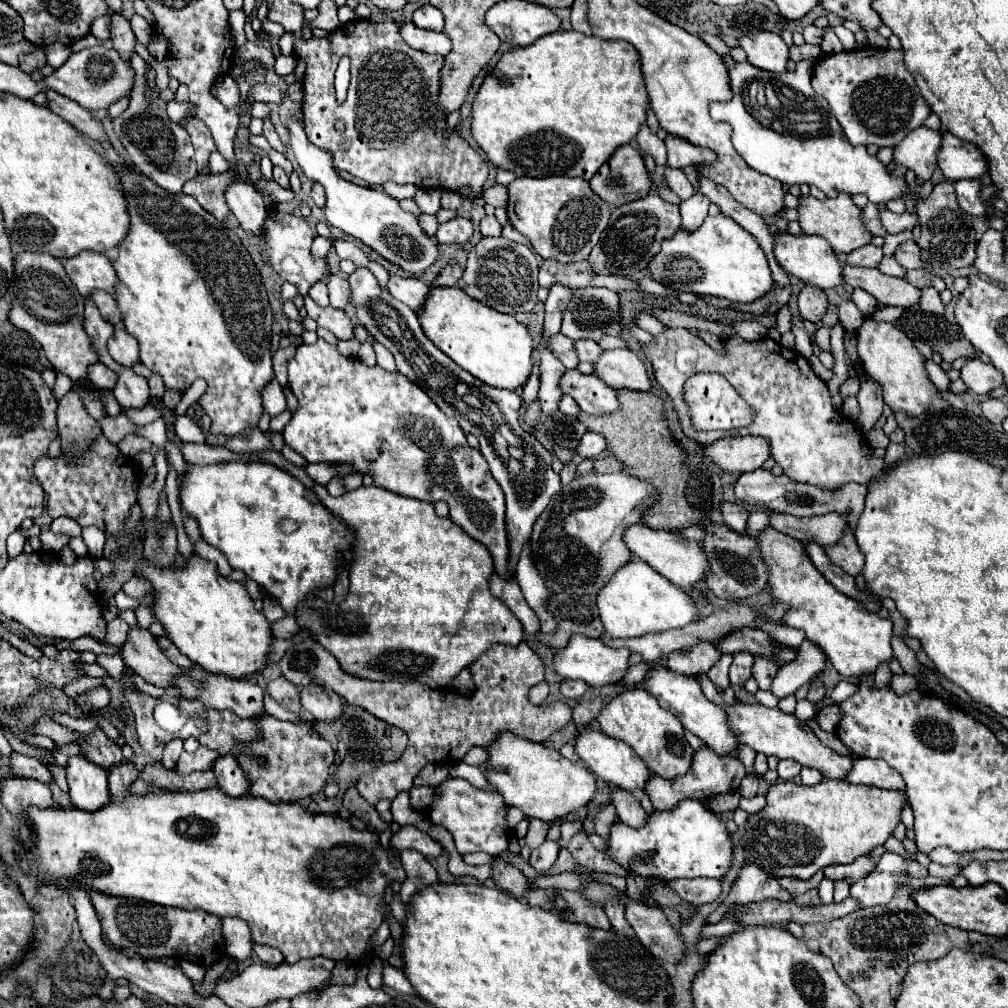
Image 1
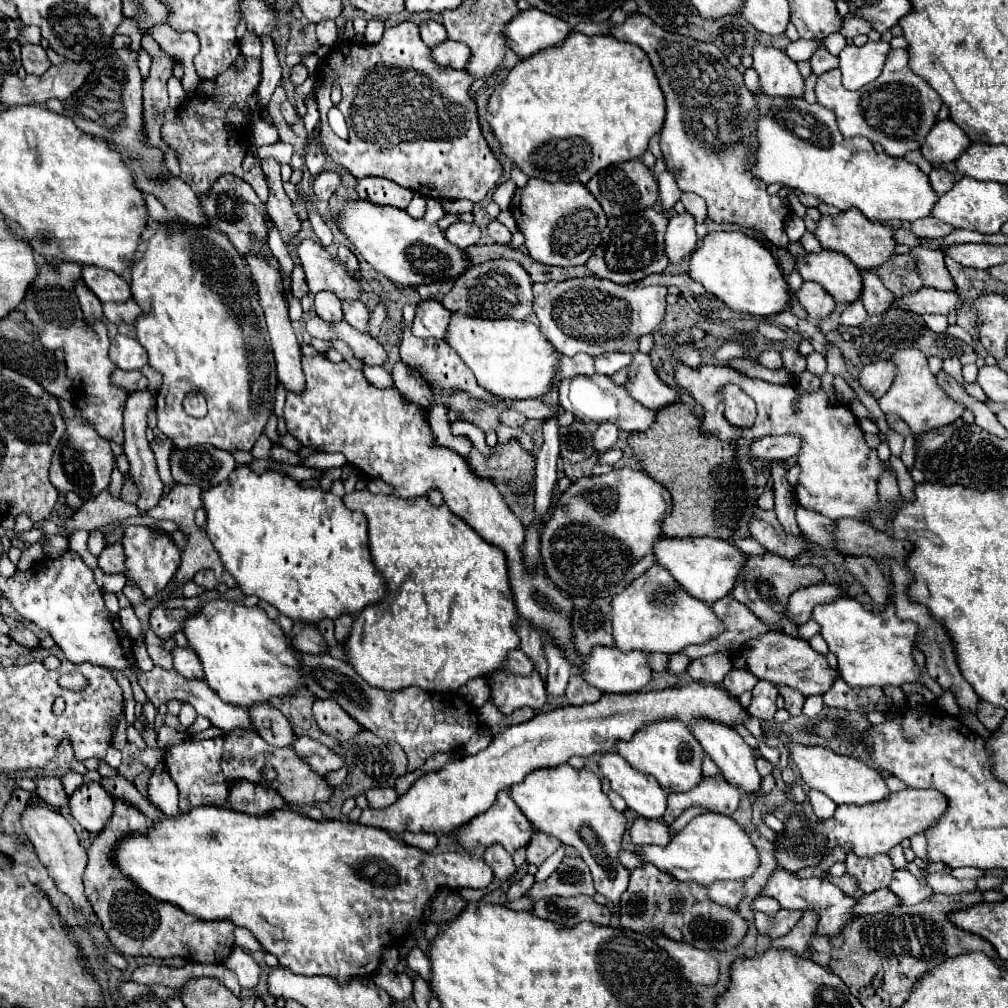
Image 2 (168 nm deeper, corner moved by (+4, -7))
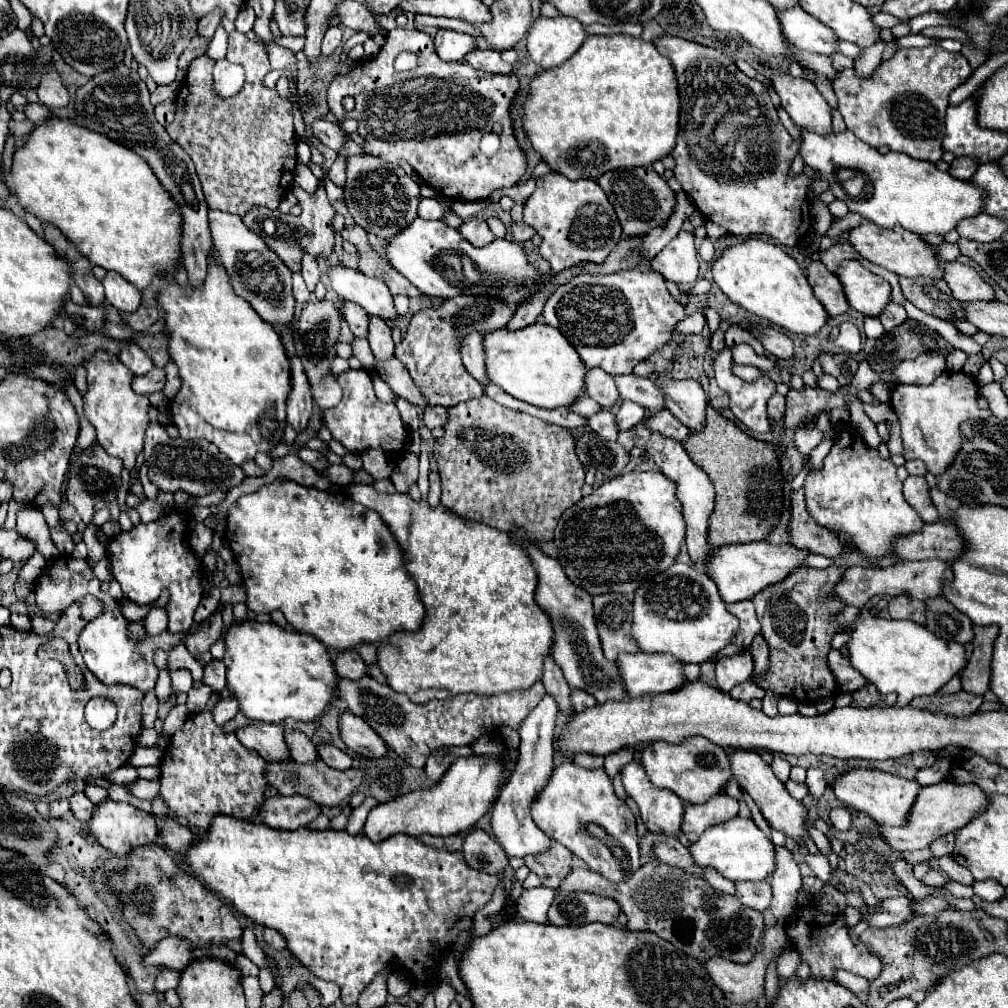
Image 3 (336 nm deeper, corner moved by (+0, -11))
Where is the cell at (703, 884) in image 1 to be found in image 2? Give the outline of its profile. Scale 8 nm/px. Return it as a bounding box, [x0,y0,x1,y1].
[708,881,742,907]

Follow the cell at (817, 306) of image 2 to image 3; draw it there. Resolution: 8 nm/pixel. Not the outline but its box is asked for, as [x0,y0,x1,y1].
[806,261,850,317]

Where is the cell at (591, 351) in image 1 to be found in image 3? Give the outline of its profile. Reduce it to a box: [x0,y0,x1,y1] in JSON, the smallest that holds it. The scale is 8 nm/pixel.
[616,375,666,415]

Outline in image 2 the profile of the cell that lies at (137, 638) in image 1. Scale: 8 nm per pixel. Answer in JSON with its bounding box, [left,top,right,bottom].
[138,665,252,731]

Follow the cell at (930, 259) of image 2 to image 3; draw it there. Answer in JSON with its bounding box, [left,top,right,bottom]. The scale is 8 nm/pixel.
[944,261,996,301]

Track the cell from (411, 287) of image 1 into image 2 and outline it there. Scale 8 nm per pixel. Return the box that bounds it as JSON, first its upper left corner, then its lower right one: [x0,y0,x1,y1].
[412,299,450,339]

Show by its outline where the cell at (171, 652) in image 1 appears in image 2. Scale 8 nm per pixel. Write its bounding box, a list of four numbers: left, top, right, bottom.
[170,647,202,679]

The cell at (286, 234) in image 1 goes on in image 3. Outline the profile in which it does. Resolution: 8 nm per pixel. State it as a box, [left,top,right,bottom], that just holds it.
[330,265,400,321]

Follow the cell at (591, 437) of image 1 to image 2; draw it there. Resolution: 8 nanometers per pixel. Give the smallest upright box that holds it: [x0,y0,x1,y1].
[594,423,618,455]

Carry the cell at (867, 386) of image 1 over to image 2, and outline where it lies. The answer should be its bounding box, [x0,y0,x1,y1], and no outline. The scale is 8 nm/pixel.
[858,361,894,399]

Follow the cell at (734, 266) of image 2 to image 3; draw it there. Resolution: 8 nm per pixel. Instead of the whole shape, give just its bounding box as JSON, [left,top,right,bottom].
[712,239,830,335]

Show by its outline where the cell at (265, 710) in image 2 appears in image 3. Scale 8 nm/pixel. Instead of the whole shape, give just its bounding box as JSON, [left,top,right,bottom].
[286,731,318,763]

